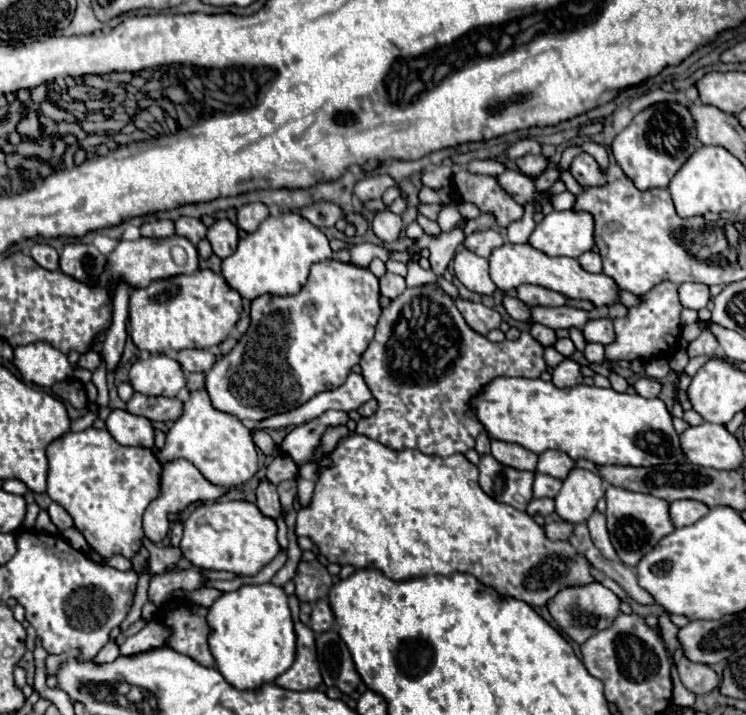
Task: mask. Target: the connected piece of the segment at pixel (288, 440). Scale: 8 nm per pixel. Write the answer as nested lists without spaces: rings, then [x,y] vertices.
[[[329,410],[329,412],[325,412],[323,416],[307,422],[307,424],[295,426],[295,428],[283,438],[281,450],[283,450],[297,466],[303,466],[303,464],[307,464],[309,460],[315,458],[315,452],[317,452],[319,446],[321,446],[323,434],[325,434],[331,426],[347,424],[347,420],[349,420],[347,412]]]

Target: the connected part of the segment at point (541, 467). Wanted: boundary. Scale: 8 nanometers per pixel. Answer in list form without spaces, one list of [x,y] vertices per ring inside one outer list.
[[[547,450],[543,454],[539,454],[539,464],[537,470],[541,474],[549,474],[557,480],[565,480],[567,474],[575,468],[575,460],[571,460],[565,452],[559,450]]]

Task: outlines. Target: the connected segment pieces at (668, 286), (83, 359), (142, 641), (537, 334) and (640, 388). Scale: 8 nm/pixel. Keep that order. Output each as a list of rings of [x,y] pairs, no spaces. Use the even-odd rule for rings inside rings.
[[[661,282],[653,286],[645,296],[643,304],[637,308],[629,308],[629,314],[625,318],[617,318],[613,322],[617,340],[609,346],[605,346],[605,358],[609,360],[635,360],[635,358],[657,358],[667,356],[677,350],[677,340],[681,336],[679,328],[679,316],[681,316],[681,302],[677,298],[677,286],[673,282]]]
[[[89,350],[89,352],[85,352],[85,354],[79,356],[79,362],[77,362],[75,368],[85,368],[85,370],[91,370],[93,372],[99,366],[99,360],[101,360],[101,356],[97,352]]]
[[[149,622],[143,626],[135,636],[129,636],[125,644],[119,648],[121,656],[135,656],[137,652],[149,652],[153,648],[167,646],[167,640],[171,638],[171,628],[163,622]]]
[[[531,324],[529,334],[545,348],[547,346],[555,346],[555,342],[557,342],[557,336],[553,336],[553,330],[547,328],[547,326],[541,326],[541,324]]]
[[[639,378],[633,384],[633,388],[643,398],[655,398],[659,394],[659,390],[661,390],[661,384],[657,380],[653,380],[653,378]]]

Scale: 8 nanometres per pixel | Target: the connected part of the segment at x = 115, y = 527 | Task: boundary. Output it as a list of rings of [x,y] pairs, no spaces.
[[[87,428],[83,432],[69,432],[47,448],[49,474],[47,494],[57,502],[75,522],[75,528],[85,536],[87,544],[103,558],[125,556],[133,558],[143,546],[143,512],[161,494],[161,462],[149,448],[121,446],[107,430]]]

